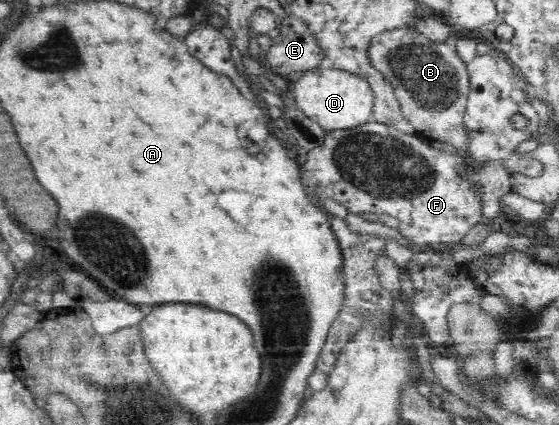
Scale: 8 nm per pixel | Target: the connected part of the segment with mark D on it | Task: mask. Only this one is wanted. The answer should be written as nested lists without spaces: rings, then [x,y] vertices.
[[[314,68],[304,72],[302,77],[294,82],[290,94],[296,105],[313,120],[316,120],[326,131],[345,130],[370,121],[374,111],[374,92],[370,84],[353,72],[345,69]]]

